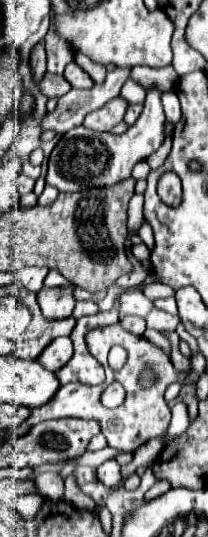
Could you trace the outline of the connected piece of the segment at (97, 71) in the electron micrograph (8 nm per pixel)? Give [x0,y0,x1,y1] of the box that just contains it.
[71,46,107,84]

